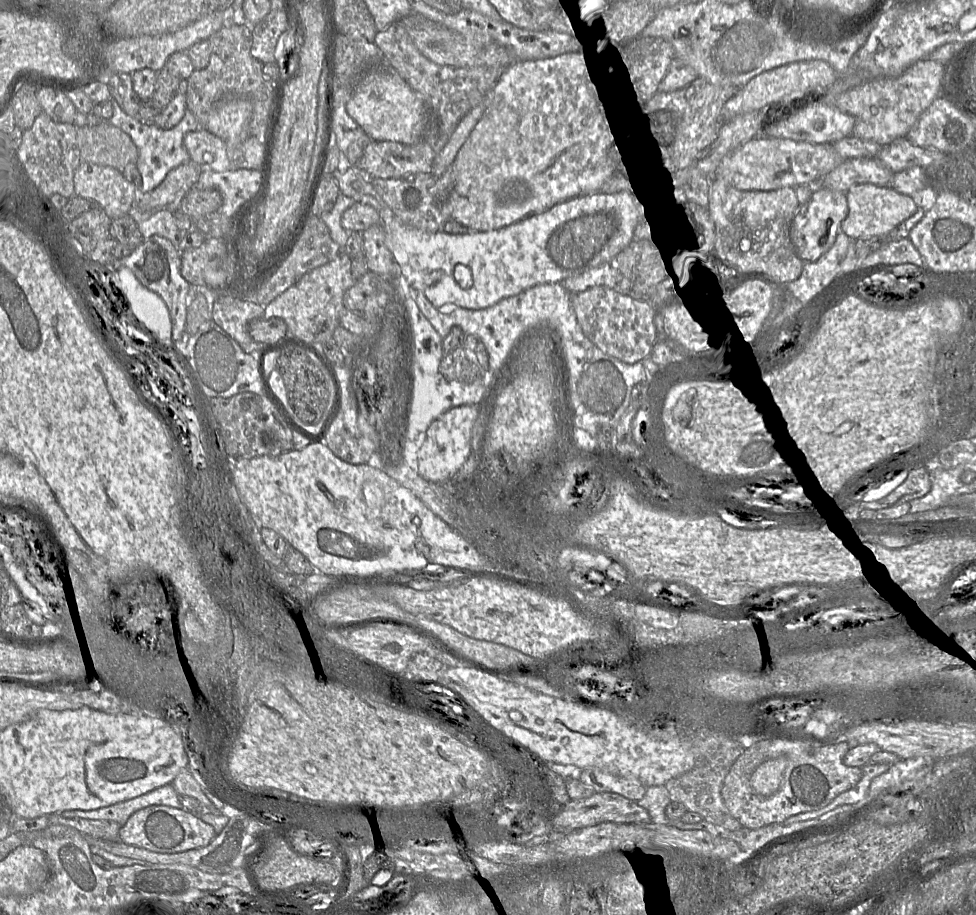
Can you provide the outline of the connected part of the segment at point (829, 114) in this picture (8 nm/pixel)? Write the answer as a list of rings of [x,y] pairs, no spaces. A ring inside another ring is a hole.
[[[819,101],[798,110],[776,124],[762,126],[758,136],[814,144],[833,144],[850,136],[853,127],[853,117]]]

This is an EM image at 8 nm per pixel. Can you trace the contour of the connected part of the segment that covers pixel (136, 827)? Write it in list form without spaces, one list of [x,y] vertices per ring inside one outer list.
[[[151,805],[133,813],[120,828],[119,840],[125,844],[158,853],[178,853],[208,845],[216,836],[214,828],[187,810]]]

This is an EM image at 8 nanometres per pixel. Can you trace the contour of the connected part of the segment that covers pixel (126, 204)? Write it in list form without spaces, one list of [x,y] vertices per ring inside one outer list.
[[[81,162],[74,174],[74,195],[94,202],[110,219],[114,219],[129,213],[137,188],[125,179],[120,170]]]

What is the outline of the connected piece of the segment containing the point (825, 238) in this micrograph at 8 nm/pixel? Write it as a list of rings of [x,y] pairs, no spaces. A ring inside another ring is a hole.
[[[815,188],[810,199],[799,206],[790,225],[790,239],[796,254],[803,261],[816,261],[827,252],[841,231],[841,223],[848,214],[845,192]]]

